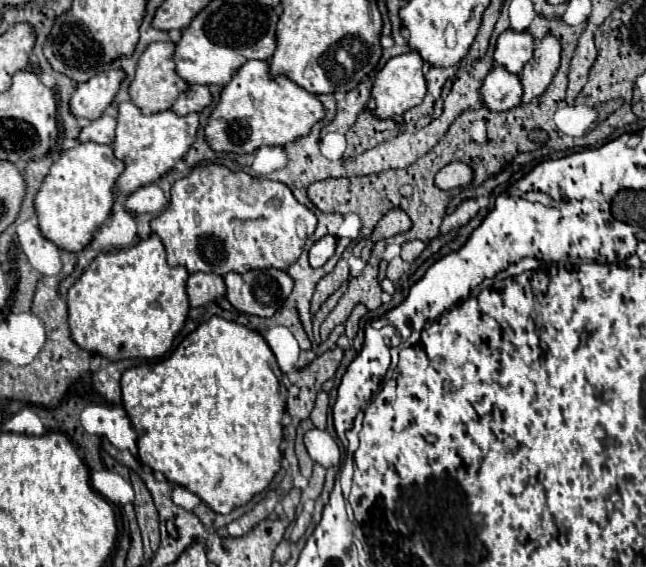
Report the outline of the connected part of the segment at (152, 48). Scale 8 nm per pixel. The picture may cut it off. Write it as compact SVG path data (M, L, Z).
M154 42L146 48L146 52L140 56L138 66L136 66L136 78L130 84L130 96L132 102L144 112L144 114L156 114L172 108L172 102L178 98L180 92L188 90L188 82L184 82L176 74L176 64L174 64L174 48L176 42Z

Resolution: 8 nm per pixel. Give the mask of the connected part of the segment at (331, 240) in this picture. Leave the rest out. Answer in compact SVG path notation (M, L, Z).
M324 236L320 238L308 252L308 260L310 260L310 266L314 268L320 268L324 266L332 256L334 256L334 250L336 250L336 238L334 236Z

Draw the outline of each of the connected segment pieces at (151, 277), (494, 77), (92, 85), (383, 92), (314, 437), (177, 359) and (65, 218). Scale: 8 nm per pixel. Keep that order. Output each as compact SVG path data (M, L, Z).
M156 234L146 240L140 240L130 248L98 254L78 278L78 282L68 290L68 324L74 342L80 348L98 352L108 360L164 356L172 348L172 342L182 330L190 312L186 294L188 276L190 274L184 266L168 266L164 244Z
M494 66L480 88L484 104L494 112L504 112L514 106L520 106L522 92L524 90L520 86L520 76L508 74L504 66Z
M110 68L106 72L96 74L88 82L78 84L76 92L74 92L72 100L70 100L70 112L76 118L88 118L88 120L100 118L102 112L116 98L124 78L126 78L124 70Z
M416 50L388 60L388 64L382 68L382 72L378 72L378 76L374 80L374 88L372 88L370 108L378 118L398 118L406 110L418 106L424 100L426 82L424 82L422 66L424 66L424 60Z
M312 428L310 432L306 432L304 446L306 446L310 458L316 464L322 464L324 468L332 468L340 460L340 450L338 450L336 442L332 440L332 436L326 430Z
M212 316L166 358L132 366L122 376L122 398L138 434L140 462L192 490L218 514L230 514L262 492L280 470L286 386L266 340L238 322Z
M86 142L68 152L62 152L62 156L50 166L50 172L44 178L42 188L34 200L40 232L48 240L56 242L56 246L60 246L62 250L84 250L92 242L96 230L112 214L116 198L114 184L122 172L124 162L114 156L112 146Z

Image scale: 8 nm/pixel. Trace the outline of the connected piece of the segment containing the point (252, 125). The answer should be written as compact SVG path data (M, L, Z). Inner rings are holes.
M248 60L242 68L238 68L234 78L224 86L224 90L220 94L220 102L208 120L206 138L208 138L208 144L212 146L212 150L248 154L260 146L286 146L292 140L306 136L316 122L324 120L324 116L326 116L324 106L320 104L320 100L314 94L296 86L286 76L272 76L268 62Z

